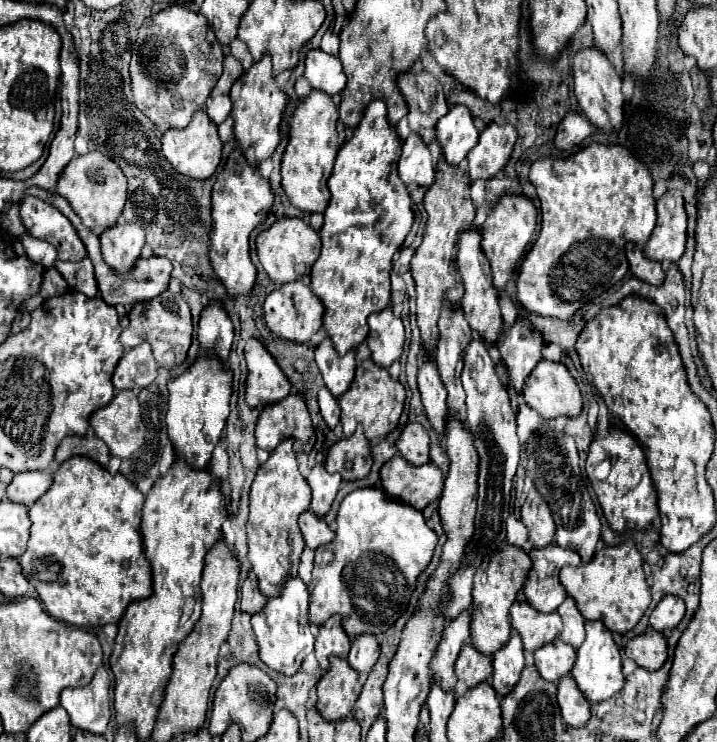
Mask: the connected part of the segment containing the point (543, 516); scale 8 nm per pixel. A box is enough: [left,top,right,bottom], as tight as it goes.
[522,489,554,549]

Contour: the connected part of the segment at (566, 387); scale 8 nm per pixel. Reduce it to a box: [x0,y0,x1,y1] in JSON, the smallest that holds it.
[522,359,582,419]

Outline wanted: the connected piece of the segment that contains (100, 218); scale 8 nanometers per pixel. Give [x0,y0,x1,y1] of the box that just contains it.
[56,151,128,233]

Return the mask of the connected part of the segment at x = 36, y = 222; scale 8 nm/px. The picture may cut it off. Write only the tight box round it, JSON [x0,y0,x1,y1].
[20,197,86,261]

